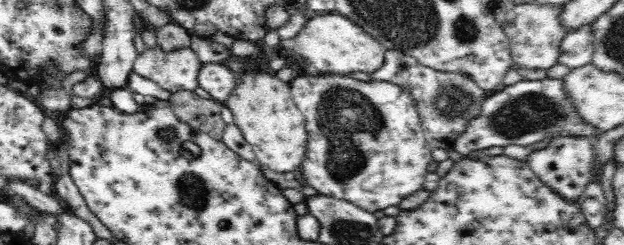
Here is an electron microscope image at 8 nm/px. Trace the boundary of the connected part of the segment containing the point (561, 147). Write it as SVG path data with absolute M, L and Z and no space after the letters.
M578 136L558 137L550 140L543 149L535 149L527 158L527 164L538 180L550 188L552 193L566 202L577 202L589 181L589 168L593 159L592 139Z

